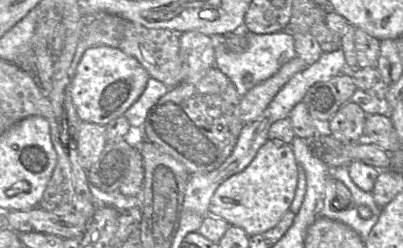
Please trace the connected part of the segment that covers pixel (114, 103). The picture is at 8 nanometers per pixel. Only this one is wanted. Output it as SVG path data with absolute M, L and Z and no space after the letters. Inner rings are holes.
M98 45L86 49L70 83L72 101L79 119L106 125L122 116L142 94L149 77L136 58L118 48Z

